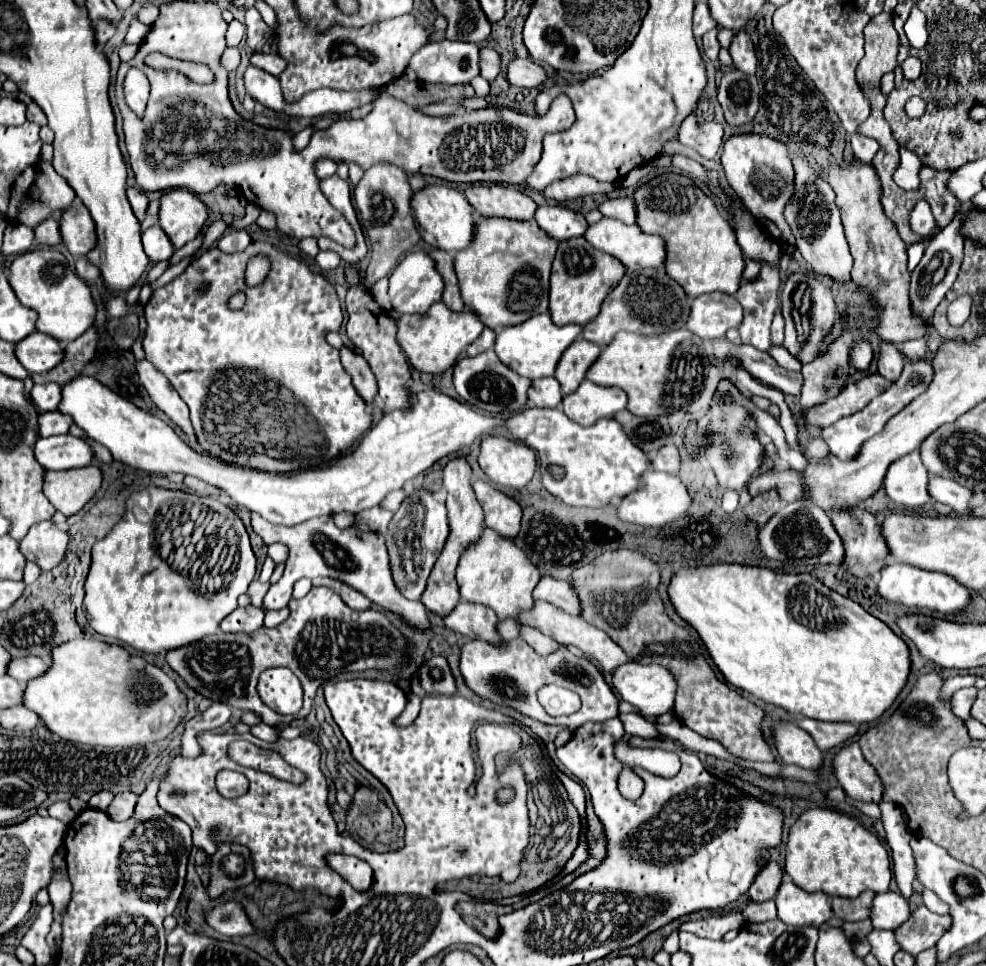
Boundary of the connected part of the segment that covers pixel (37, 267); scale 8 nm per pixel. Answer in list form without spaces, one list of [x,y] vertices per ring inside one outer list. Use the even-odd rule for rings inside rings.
[[[39,248],[39,250],[23,252],[9,266],[9,284],[11,284],[13,292],[17,294],[17,298],[21,300],[23,306],[29,306],[39,314],[37,330],[43,332],[43,334],[49,334],[49,336],[53,336],[55,340],[61,340],[61,342],[75,340],[95,320],[95,304],[93,304],[93,298],[91,298],[91,290],[73,270],[75,268],[67,260],[67,256],[61,250],[51,250],[51,248]]]

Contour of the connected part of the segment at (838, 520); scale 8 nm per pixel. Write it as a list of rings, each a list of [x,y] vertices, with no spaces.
[[[853,508],[853,510],[831,512],[829,516],[831,516],[833,524],[835,524],[837,534],[843,540],[845,558],[843,558],[841,564],[847,568],[847,572],[851,572],[857,578],[871,578],[873,574],[881,572],[883,566],[887,566],[885,558],[889,556],[889,548],[887,548],[887,542],[883,540],[883,532],[881,532],[883,526],[873,514],[869,514],[869,512],[861,510],[861,508]]]

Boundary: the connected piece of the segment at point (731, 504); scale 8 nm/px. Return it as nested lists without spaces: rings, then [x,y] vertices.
[[[727,490],[727,492],[723,494],[723,500],[721,500],[723,510],[731,514],[731,512],[735,512],[735,510],[737,510],[737,504],[739,504],[739,494],[737,494],[737,492]]]

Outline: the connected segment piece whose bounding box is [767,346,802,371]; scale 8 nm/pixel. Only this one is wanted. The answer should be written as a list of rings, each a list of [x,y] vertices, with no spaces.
[[[773,346],[767,352],[779,366],[792,371],[801,371],[802,365],[799,360],[794,358],[783,346]]]

